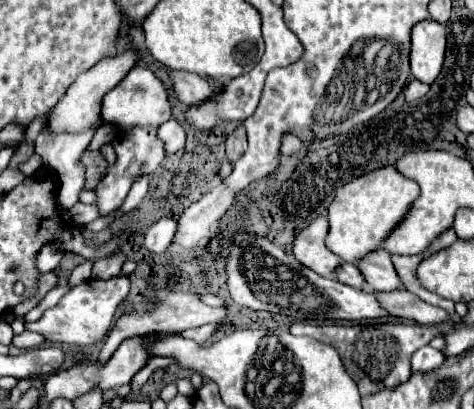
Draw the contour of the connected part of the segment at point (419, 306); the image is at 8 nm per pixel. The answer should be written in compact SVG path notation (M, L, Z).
M397 288L393 292L371 292L371 294L377 298L381 308L385 308L391 316L415 320L415 322L427 324L427 326L449 320L445 310L423 302L419 296L411 294L405 288Z

